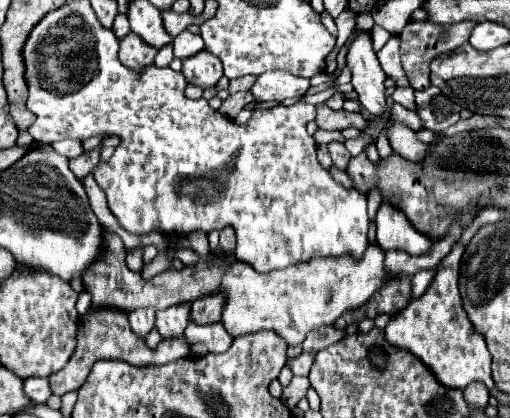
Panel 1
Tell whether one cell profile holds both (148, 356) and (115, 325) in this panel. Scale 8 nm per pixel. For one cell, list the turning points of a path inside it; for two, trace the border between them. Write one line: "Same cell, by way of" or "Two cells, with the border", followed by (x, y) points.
Same cell, by way of (128, 344)

